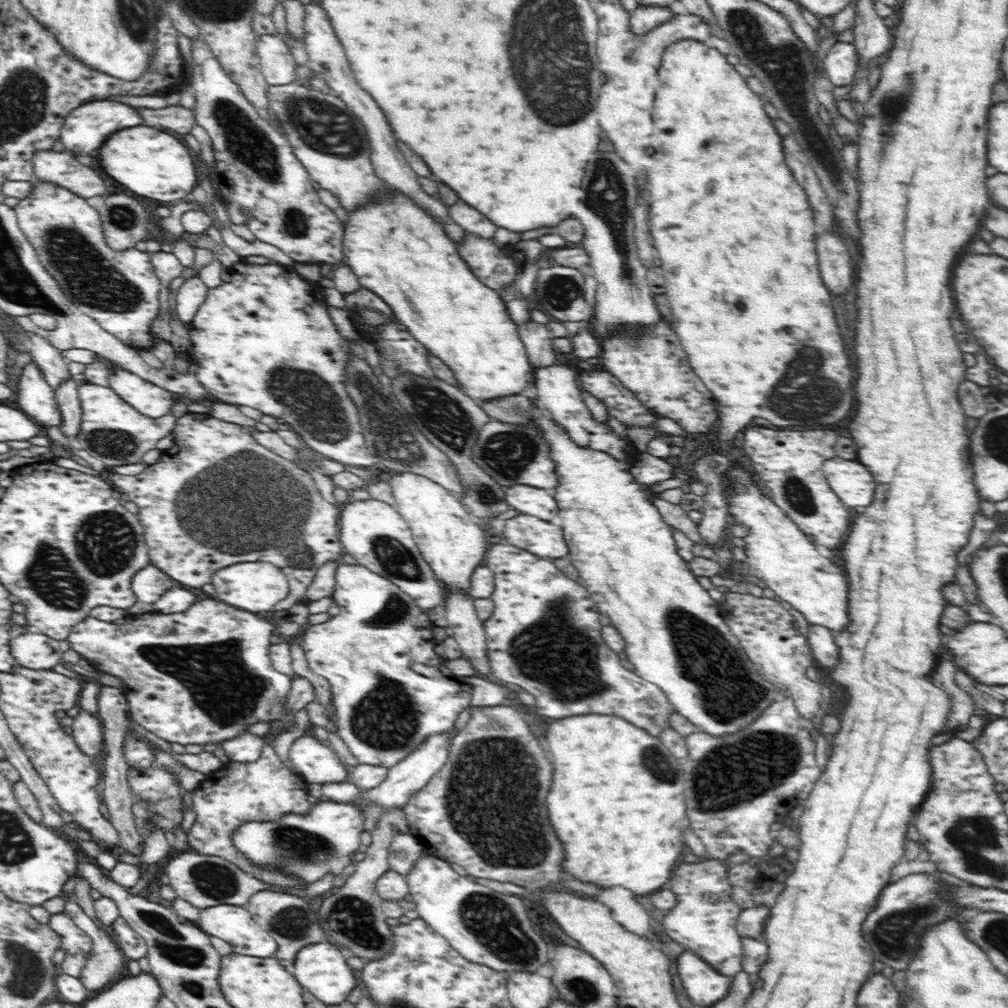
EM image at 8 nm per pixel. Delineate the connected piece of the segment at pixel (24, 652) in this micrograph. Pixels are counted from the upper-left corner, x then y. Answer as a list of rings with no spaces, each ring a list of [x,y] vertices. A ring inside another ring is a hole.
[[[33,631],[14,634],[9,645],[16,665],[36,671],[53,669],[62,662],[62,654],[70,648],[67,640],[54,640]]]

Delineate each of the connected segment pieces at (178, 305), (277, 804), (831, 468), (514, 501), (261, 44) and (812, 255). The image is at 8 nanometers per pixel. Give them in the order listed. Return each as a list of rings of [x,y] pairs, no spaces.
[[[195,277],[176,285],[173,294],[174,312],[183,323],[189,325],[194,320],[199,306],[207,297],[208,289],[201,279]]]
[[[264,745],[261,755],[252,762],[228,762],[210,773],[191,794],[196,820],[188,830],[188,845],[204,856],[218,856],[236,864],[243,872],[270,885],[281,887],[305,886],[308,883],[292,879],[288,875],[270,874],[252,864],[233,845],[233,832],[245,822],[274,821],[282,815],[292,813],[305,815],[313,805],[306,798],[307,782],[296,772],[292,773],[276,756],[273,746]]]
[[[836,456],[824,462],[823,473],[830,488],[848,508],[872,504],[876,488],[874,477],[858,459],[844,460]]]
[[[517,484],[505,489],[506,502],[522,514],[551,521],[558,514],[558,503],[551,491]]]
[[[280,34],[259,36],[256,39],[259,67],[269,85],[280,86],[300,80],[296,75],[297,62]]]
[[[680,40],[666,48],[662,54],[660,68],[658,68],[658,78],[660,84],[656,88],[654,108],[651,110],[651,115],[654,116],[654,154],[658,156],[658,164],[654,168],[650,168],[648,188],[646,188],[650,194],[648,196],[650,234],[652,234],[654,248],[658,250],[658,256],[662,260],[664,278],[668,280],[666,296],[670,300],[670,310],[674,316],[672,328],[674,328],[676,336],[680,338],[694,372],[704,380],[706,388],[714,394],[714,400],[718,402],[716,406],[718,406],[720,426],[726,432],[736,434],[736,432],[746,430],[746,426],[750,426],[752,418],[766,418],[774,426],[790,428],[790,430],[804,431],[808,428],[832,427],[832,424],[844,420],[850,414],[850,408],[854,406],[854,390],[850,390],[850,384],[856,373],[854,368],[850,370],[850,362],[844,352],[844,342],[842,342],[842,336],[840,336],[836,323],[832,296],[830,296],[828,288],[824,286],[824,282],[820,280],[818,258],[816,258],[816,250],[814,250],[814,238],[816,238],[814,218],[812,218],[814,214],[810,210],[810,204],[806,202],[804,190],[798,186],[798,182],[794,180],[792,172],[788,170],[788,166],[784,162],[782,136],[776,132],[772,119],[764,111],[763,101],[747,85],[747,79],[742,77],[718,50],[708,48],[702,42]]]

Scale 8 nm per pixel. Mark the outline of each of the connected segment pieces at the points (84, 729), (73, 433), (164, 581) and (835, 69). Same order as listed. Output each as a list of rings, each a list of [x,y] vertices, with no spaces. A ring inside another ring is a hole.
[[[84,709],[68,721],[72,728],[71,736],[84,755],[96,756],[103,749],[103,730],[100,718]]]
[[[73,379],[62,381],[54,389],[63,424],[59,427],[64,436],[75,440],[82,426],[82,408],[79,400],[79,382]]]
[[[148,565],[140,569],[131,580],[132,590],[142,602],[156,602],[164,592],[174,588],[174,582],[157,566]]]
[[[838,41],[823,59],[823,70],[836,86],[850,85],[858,68],[858,51],[852,42]]]

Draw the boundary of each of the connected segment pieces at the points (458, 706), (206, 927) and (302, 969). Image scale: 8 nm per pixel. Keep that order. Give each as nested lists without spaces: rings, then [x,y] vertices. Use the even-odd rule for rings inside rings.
[[[340,563],[335,572],[337,586],[334,587],[332,599],[338,603],[339,612],[330,617],[325,623],[310,625],[302,632],[302,644],[310,671],[318,676],[323,676],[330,683],[333,708],[337,718],[335,726],[336,733],[348,746],[348,750],[355,756],[359,764],[371,764],[372,766],[386,766],[390,768],[406,758],[413,750],[425,741],[426,737],[433,734],[445,733],[452,730],[454,721],[462,710],[468,708],[471,703],[472,686],[458,678],[449,677],[440,670],[438,664],[444,663],[444,658],[437,656],[433,650],[436,640],[432,636],[432,624],[424,609],[421,609],[411,596],[402,592],[393,582],[382,578],[379,574],[373,573],[361,564],[348,565]]]
[[[220,904],[211,908],[200,909],[200,916],[194,922],[202,932],[210,937],[220,938],[232,944],[236,954],[270,958],[278,950],[278,944],[253,918],[251,913],[243,907],[230,904]]]
[[[329,939],[328,944],[323,941],[300,948],[290,968],[290,974],[294,975],[306,992],[313,994],[319,1001],[329,1006],[340,1005],[341,1002],[346,1001],[353,988],[359,985],[357,972],[350,969],[340,948],[336,948],[334,942]]]

